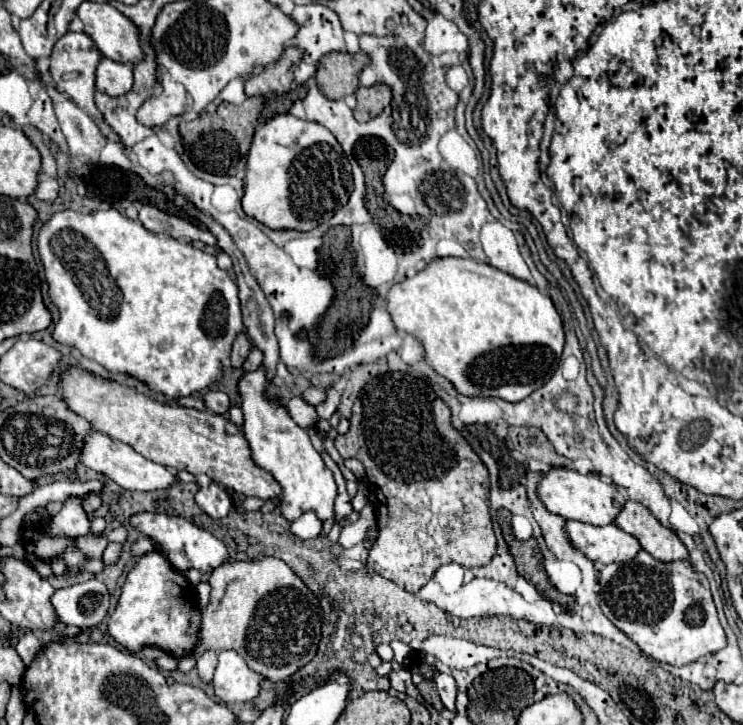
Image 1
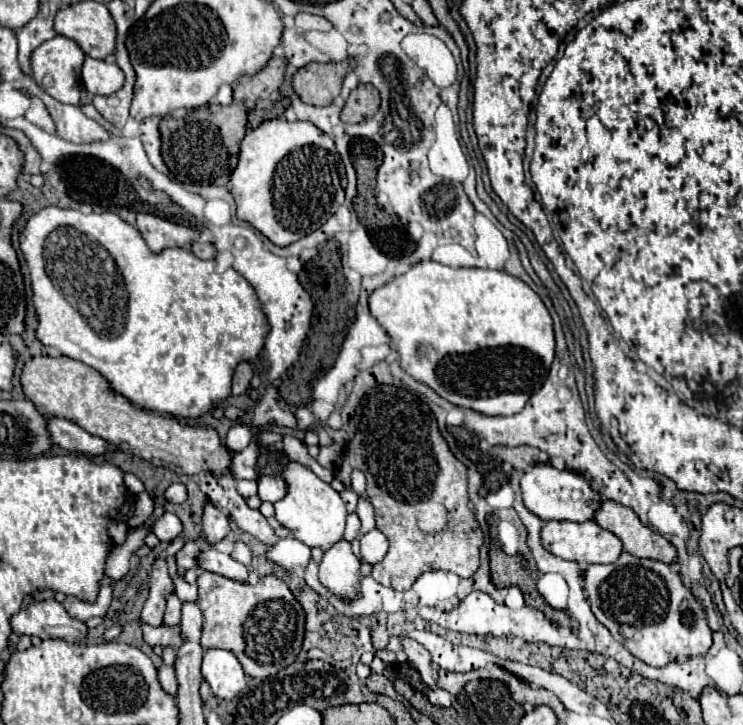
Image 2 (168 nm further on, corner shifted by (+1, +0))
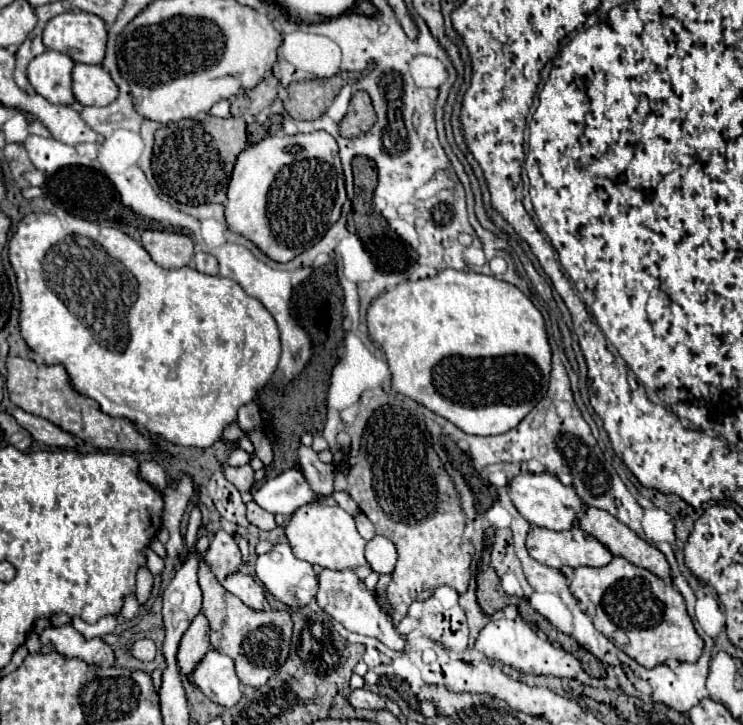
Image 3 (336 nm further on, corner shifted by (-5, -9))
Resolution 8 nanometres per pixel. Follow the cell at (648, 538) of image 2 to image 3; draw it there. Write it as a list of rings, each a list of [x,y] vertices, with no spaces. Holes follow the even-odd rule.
[[[588,507],[584,511],[584,515],[576,521],[576,525],[586,531],[588,535],[592,535],[594,539],[598,539],[612,555],[618,555],[618,557],[624,557],[628,559],[630,563],[638,565],[638,567],[644,567],[648,571],[652,571],[656,577],[668,581],[670,579],[670,565],[666,561],[666,557],[650,543],[646,543],[644,539],[640,539],[634,531],[630,531],[624,523],[620,523],[616,517],[612,517],[608,511],[602,511],[602,509],[594,509],[594,507]]]

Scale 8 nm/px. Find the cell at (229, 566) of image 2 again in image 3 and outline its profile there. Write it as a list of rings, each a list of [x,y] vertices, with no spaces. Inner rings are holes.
[[[234,573],[222,583],[222,587],[226,591],[230,591],[232,595],[236,595],[238,599],[242,599],[250,609],[254,609],[254,611],[262,611],[264,609],[264,601],[266,601],[264,587],[258,585],[250,575]]]

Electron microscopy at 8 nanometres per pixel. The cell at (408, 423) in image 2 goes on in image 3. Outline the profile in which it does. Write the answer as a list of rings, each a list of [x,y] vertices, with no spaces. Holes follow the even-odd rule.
[[[384,405],[370,417],[358,457],[350,467],[340,467],[334,479],[334,489],[348,493],[374,523],[376,533],[388,537],[396,547],[398,563],[382,597],[394,609],[390,617],[394,627],[422,591],[448,585],[462,595],[470,581],[474,547],[462,537],[460,499],[426,437],[424,423],[400,407]]]

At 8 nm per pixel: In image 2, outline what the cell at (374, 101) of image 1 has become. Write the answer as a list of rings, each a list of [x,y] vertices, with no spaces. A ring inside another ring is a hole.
[[[360,84],[358,88],[354,88],[342,108],[342,122],[354,124],[360,122],[364,118],[370,118],[378,112],[380,106],[380,94],[378,90],[374,90],[374,86],[370,84]]]

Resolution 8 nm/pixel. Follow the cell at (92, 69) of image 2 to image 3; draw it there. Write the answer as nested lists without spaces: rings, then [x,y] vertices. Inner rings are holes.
[[[78,63],[72,69],[72,93],[82,105],[102,107],[118,97],[118,87],[102,65]]]

